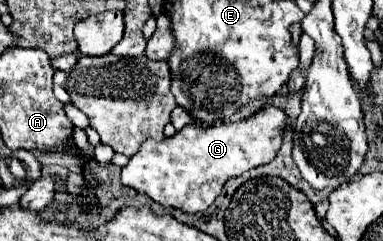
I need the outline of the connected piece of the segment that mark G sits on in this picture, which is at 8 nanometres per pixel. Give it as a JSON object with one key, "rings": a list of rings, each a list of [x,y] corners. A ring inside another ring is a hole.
{"rings":[[[265,107],[239,123],[223,121],[207,129],[191,123],[169,139],[145,139],[139,151],[121,169],[121,183],[145,193],[163,207],[177,207],[185,213],[205,211],[229,179],[239,177],[253,167],[265,165],[275,157],[281,147],[283,121],[285,113],[281,109]]]}

